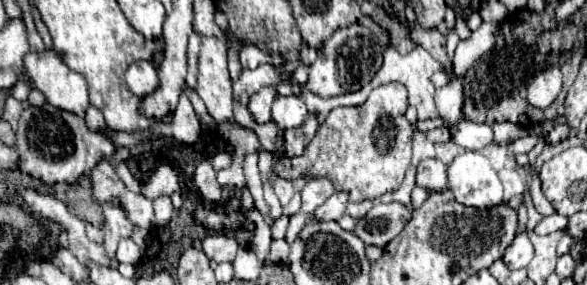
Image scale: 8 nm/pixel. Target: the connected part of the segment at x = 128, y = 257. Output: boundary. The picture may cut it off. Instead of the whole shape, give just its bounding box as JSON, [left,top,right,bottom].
[116,239,140,263]

